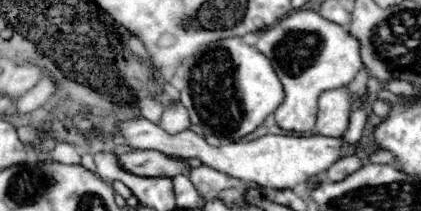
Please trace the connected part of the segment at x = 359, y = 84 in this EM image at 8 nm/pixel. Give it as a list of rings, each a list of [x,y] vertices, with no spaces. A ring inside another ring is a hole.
[[[362,67],[362,69],[358,71],[358,75],[352,79],[352,83],[348,83],[346,87],[348,87],[350,91],[356,91],[358,95],[364,95],[364,93],[366,93],[366,79],[368,79],[368,73],[366,73],[366,67]]]

